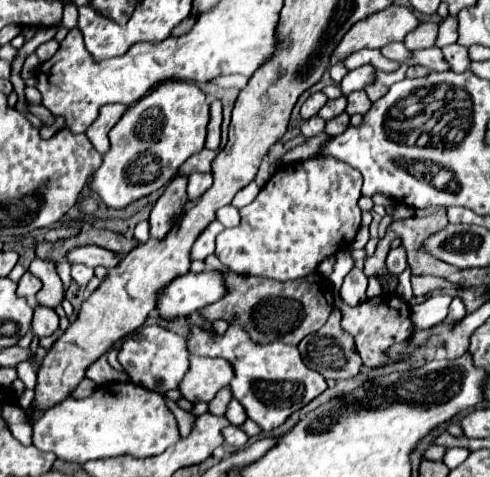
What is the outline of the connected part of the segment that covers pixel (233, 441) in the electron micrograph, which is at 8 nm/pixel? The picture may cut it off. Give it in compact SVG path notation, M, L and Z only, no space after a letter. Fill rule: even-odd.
M229 425L229 427L225 427L223 429L223 437L225 437L225 443L229 443L229 445L233 445L233 447L243 447L245 443L247 443L247 435L239 429L239 427L235 427L235 425Z

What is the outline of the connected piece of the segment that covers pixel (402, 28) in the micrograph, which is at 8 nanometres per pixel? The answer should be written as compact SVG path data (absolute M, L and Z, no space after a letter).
M391 5L363 21L357 21L335 47L331 63L339 63L363 47L381 49L383 45L389 45L393 41L403 41L403 37L419 27L419 23L421 21L409 7Z

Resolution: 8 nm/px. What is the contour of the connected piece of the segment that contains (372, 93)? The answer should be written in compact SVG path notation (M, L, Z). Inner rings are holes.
M402 64L395 73L389 73L389 75L381 75L377 73L377 81L369 87L365 87L365 93L369 95L371 101L377 101L379 97L384 96L390 89L392 84L405 79L405 71L407 71L408 65Z

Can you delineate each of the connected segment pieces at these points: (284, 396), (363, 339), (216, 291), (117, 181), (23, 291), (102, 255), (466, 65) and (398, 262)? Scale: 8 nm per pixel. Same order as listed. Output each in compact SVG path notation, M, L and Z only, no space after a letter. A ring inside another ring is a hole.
M237 325L229 327L225 335L207 333L193 327L193 333L189 337L189 351L195 355L223 357L231 361L235 369L235 379L231 381L233 397L241 401L241 405L247 411L247 417L253 419L263 431L279 427L293 411L299 411L327 389L323 375L315 373L303 363L295 345L285 345L279 341L257 345Z
M335 293L335 307L343 315L341 327L355 337L355 345L357 345L357 351L359 351L365 367L377 367L377 365L385 363L387 359L385 359L383 351L387 347L391 347L393 343L407 339L413 331L413 325L409 321L409 305L397 295L381 295L375 299L367 299L365 303L357 305L357 307L349 307L347 303L341 303L339 293Z
M215 271L203 273L185 273L175 277L175 281L167 283L157 297L157 311L161 319L175 319L183 315L191 315L205 305L217 301L225 295L225 287L221 275Z
M165 81L147 97L131 105L111 129L111 149L103 155L103 165L93 173L91 191L109 205L123 209L137 199L165 187L179 167L205 147L209 123L207 95L187 81Z
M25 273L23 277L21 277L21 281L19 281L19 289L17 289L17 293L19 293L19 297L27 297L27 299L31 299L31 297L35 297L37 293L39 293L39 285L43 285L35 275L31 275L31 273Z
M95 245L77 247L77 249L69 251L69 255L67 255L69 263L83 263L83 265L89 265L89 267L103 265L107 269L113 269L121 259L123 259L121 255L117 255L109 249L103 249L103 247L95 247Z
M461 45L449 46L448 50L442 50L449 67L453 71L466 71L470 68L471 61L469 59L468 50ZM453 47L453 50L452 50Z
M397 247L397 249L391 249L389 255L387 255L387 271L395 277L399 277L405 269L407 269L407 255L405 255L405 249L403 247Z

